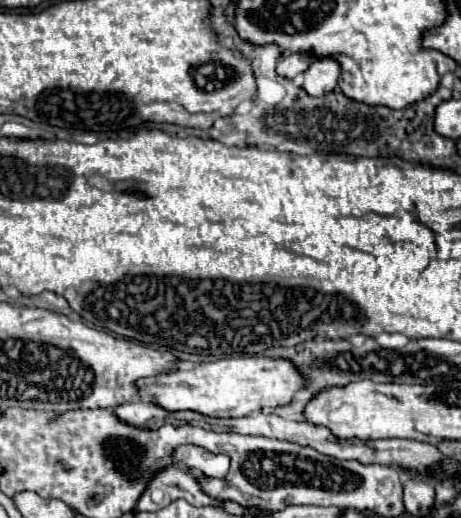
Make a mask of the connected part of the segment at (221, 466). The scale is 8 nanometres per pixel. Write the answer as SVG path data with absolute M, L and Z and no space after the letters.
M184 444L184 446L174 448L172 456L178 464L206 478L226 478L228 468L230 468L228 454L212 454L204 450L202 446L194 446L194 444Z

